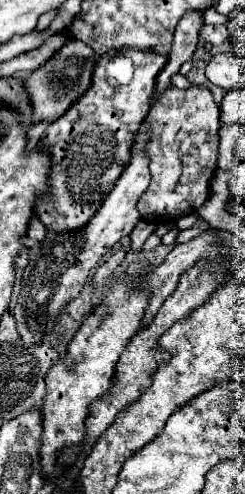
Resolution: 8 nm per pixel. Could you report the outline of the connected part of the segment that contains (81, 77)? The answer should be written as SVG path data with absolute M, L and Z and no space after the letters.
M70 40L56 52L56 56L50 62L46 62L42 68L34 72L28 72L24 76L24 84L28 88L34 106L32 120L34 122L46 118L56 120L58 114L64 114L64 110L68 110L68 104L72 104L84 92L84 88L90 86L90 76L94 66L96 66L96 52L80 40Z

